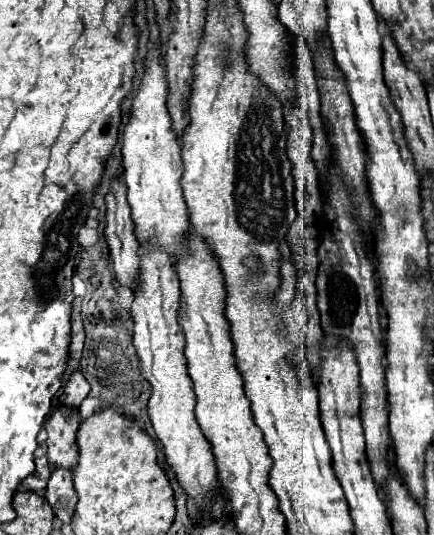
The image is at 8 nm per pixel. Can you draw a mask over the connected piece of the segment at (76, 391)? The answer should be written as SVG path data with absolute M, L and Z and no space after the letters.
M71 372L69 384L65 386L63 394L59 396L59 406L79 410L83 398L87 398L87 394L89 394L89 382L85 380L85 376L81 372Z

